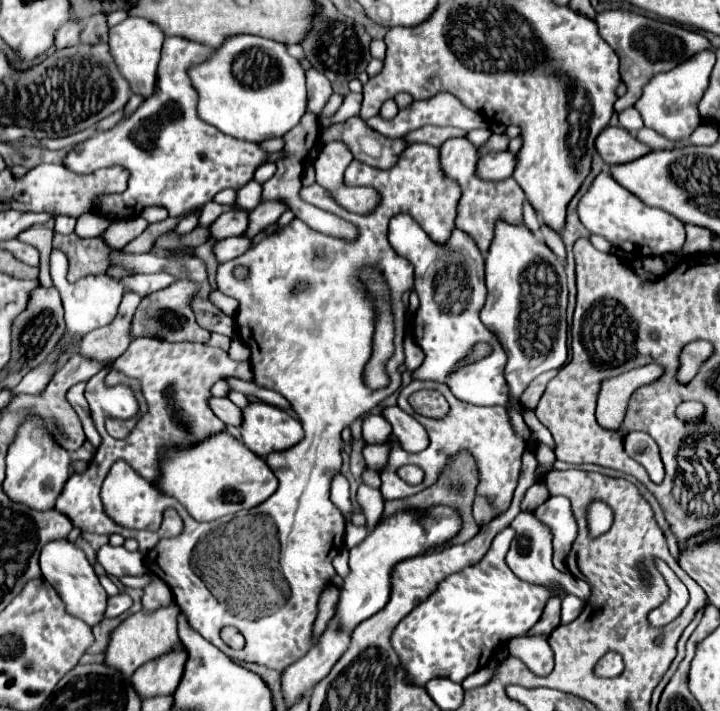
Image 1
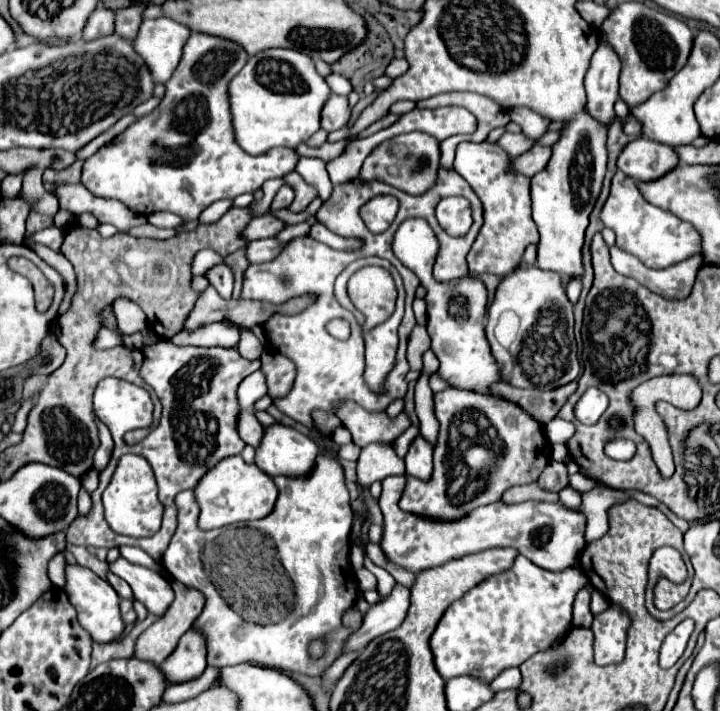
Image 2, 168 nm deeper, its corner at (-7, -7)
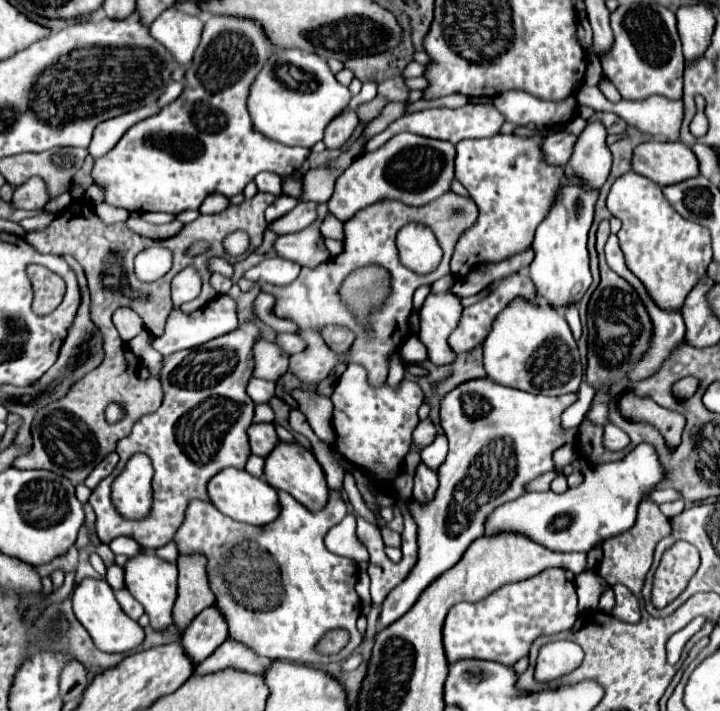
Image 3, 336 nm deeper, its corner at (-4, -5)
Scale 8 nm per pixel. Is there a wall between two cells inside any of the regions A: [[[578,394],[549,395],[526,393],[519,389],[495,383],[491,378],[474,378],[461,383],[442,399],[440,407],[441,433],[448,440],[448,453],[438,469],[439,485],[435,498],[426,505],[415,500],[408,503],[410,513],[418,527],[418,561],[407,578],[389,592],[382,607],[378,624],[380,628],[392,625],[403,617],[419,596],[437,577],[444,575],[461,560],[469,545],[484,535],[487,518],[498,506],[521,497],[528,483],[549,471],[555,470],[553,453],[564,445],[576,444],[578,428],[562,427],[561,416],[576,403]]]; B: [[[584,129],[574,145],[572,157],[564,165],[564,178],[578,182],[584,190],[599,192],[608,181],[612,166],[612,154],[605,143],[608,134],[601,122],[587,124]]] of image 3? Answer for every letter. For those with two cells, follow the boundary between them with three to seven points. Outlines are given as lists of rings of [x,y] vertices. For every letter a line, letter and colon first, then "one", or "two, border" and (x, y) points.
A: one
B: one

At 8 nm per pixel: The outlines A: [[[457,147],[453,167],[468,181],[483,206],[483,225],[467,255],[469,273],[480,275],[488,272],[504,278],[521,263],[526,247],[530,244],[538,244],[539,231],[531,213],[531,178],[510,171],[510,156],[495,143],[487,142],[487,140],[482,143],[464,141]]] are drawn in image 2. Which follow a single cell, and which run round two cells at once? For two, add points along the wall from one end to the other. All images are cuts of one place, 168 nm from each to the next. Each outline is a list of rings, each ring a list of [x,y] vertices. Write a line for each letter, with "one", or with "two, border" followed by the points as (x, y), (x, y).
A: one

